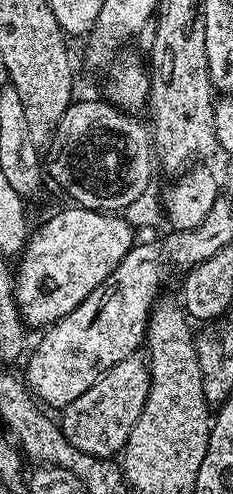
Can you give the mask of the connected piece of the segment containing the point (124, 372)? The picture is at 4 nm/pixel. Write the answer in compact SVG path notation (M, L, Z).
M139 354L129 356L101 374L87 391L62 409L59 418L60 430L67 441L73 443L76 450L96 458L116 457L126 446L129 432L133 430L133 425L144 410L149 387L150 367L146 359Z

